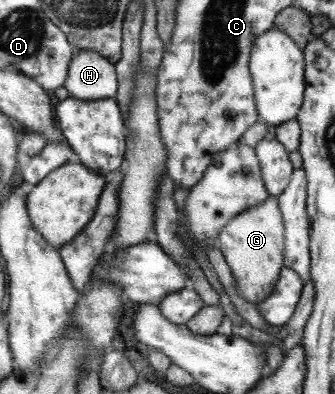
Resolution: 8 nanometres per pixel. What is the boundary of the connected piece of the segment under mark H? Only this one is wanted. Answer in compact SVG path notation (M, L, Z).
M80 50L69 64L69 76L63 86L72 98L102 100L113 98L120 80L116 66L94 50Z

